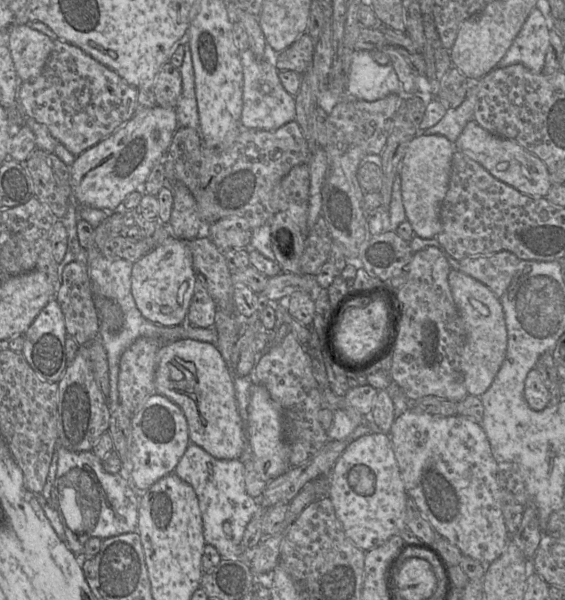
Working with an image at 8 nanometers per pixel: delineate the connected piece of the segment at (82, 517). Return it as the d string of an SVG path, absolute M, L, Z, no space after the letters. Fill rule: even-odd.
M60 446L56 477L51 490L53 507L48 505L42 494L35 495L59 539L77 557L81 558L90 538L104 540L137 531L139 496L136 489L123 474L106 472L102 460L91 450L73 452Z

